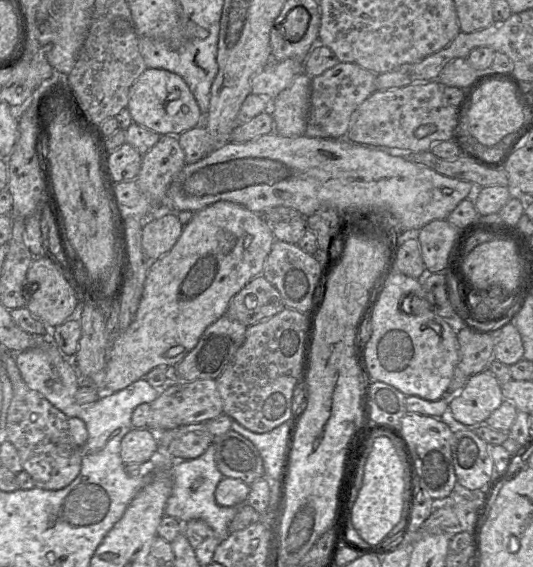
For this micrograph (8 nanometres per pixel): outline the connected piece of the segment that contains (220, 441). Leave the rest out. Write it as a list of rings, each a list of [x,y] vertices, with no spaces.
[[[230,429],[221,436],[214,436],[213,442],[216,445],[215,463],[224,477],[240,479],[247,485],[265,477],[263,460],[257,448],[244,436]]]

